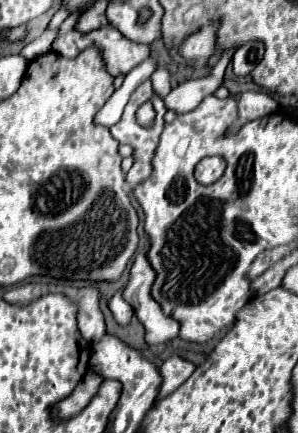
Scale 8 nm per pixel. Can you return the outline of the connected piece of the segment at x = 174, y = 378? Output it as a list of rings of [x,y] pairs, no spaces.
[[[169,357],[161,365],[161,375],[163,375],[163,387],[157,399],[167,397],[171,391],[175,391],[191,373],[195,371],[195,365],[191,361],[185,361],[181,357]]]

